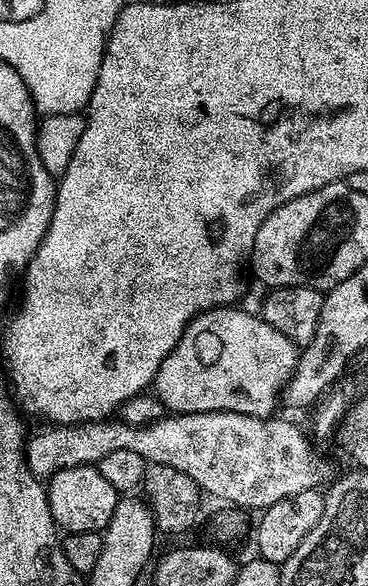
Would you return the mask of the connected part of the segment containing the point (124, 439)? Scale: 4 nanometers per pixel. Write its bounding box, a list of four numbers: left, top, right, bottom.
[24,412,332,510]

